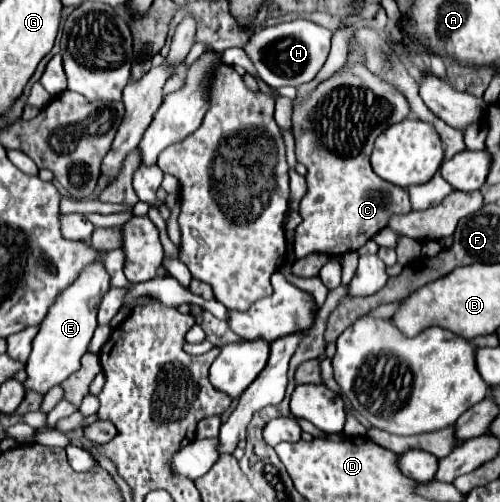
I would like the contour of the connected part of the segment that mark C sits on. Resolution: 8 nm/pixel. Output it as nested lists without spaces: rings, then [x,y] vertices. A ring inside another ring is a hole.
[[[355,65],[353,69],[341,69],[331,75],[327,81],[319,83],[319,87],[293,109],[293,135],[295,135],[295,151],[297,161],[307,167],[307,185],[309,191],[301,201],[301,225],[295,229],[293,251],[297,259],[303,259],[311,253],[325,253],[331,257],[345,255],[349,251],[359,251],[375,233],[387,227],[393,215],[409,213],[411,203],[405,189],[381,179],[369,163],[375,139],[391,125],[403,121],[409,115],[407,99],[387,81],[375,77],[363,65]]]

